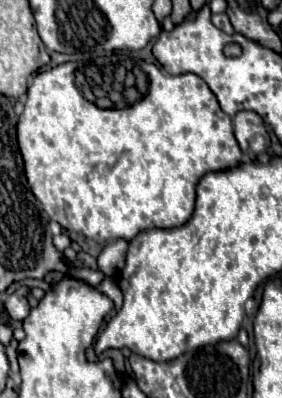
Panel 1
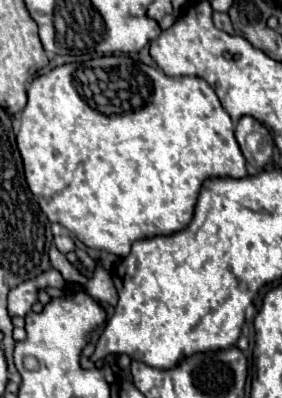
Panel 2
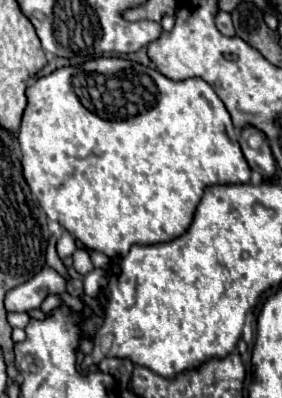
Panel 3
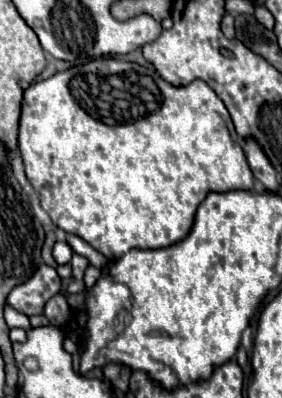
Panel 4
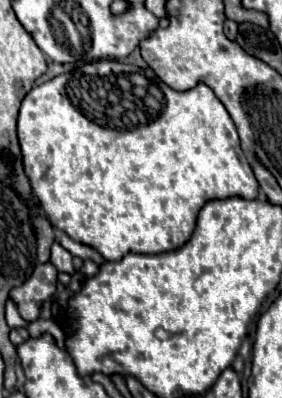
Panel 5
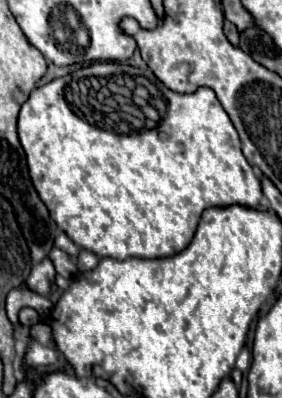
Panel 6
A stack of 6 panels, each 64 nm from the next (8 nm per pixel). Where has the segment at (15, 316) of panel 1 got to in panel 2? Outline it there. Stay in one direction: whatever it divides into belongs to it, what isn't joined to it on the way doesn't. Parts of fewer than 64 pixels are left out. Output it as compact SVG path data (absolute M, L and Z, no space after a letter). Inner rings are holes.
M36 276L36 278L12 288L12 292L8 294L8 314L12 318L14 316L26 316L30 312L32 304L38 302L38 292L46 286L48 286L48 280L44 282L42 276Z

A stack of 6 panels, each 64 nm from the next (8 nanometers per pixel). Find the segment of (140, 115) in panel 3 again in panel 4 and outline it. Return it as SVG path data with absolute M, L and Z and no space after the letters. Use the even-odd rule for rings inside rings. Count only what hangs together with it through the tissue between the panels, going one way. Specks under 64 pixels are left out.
M116 58L92 60L82 70L70 68L66 72L54 74L48 80L34 82L24 92L18 144L20 144L20 152L22 152L26 178L38 190L42 208L48 212L54 226L62 228L68 234L80 236L90 246L94 246L98 252L102 252L108 260L118 260L122 254L126 254L132 248L140 248L140 250L168 248L168 246L180 242L182 238L186 238L192 224L194 224L196 208L208 196L208 192L230 192L230 190L252 190L254 188L254 176L252 176L250 166L246 162L244 150L240 148L240 144L236 140L232 118L230 118L224 102L216 96L216 92L206 82L194 80L188 86L176 88L176 86L168 84L156 70L142 68L134 62L122 62Z

